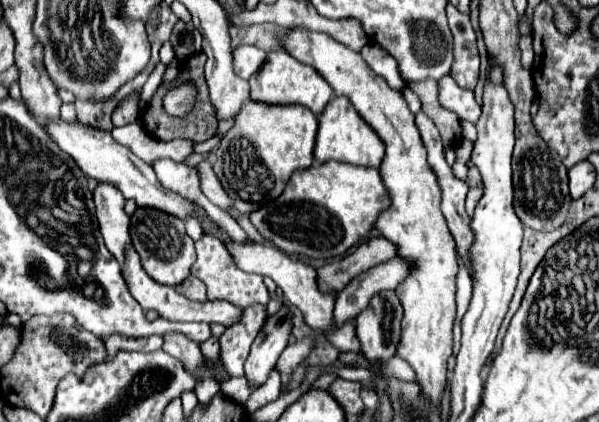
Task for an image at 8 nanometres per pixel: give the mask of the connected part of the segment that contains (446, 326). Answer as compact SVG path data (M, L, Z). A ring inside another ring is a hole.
M294 27L280 37L280 45L300 63L312 65L330 83L336 95L348 97L364 121L386 143L380 175L392 197L392 205L380 215L376 229L398 247L398 257L410 263L410 273L404 283L394 289L404 307L402 339L396 355L412 365L422 393L432 403L438 403L442 391L446 389L446 361L452 355L456 275L460 265L456 259L456 243L440 211L440 183L436 183L436 173L428 167L428 153L424 151L414 115L410 113L400 91L392 89L384 77L376 75L358 51L352 51L330 35Z

